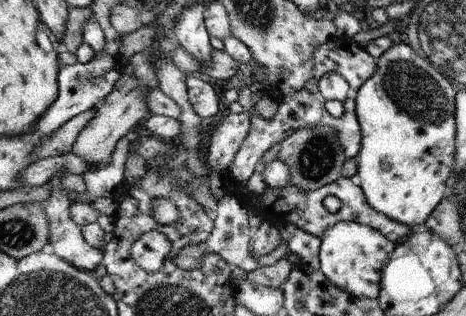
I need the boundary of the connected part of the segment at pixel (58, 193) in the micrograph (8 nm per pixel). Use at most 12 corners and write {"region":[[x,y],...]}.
{"region":[[54,176],[43,204],[54,255],[92,272],[108,241],[92,248],[70,218],[68,189]]}

